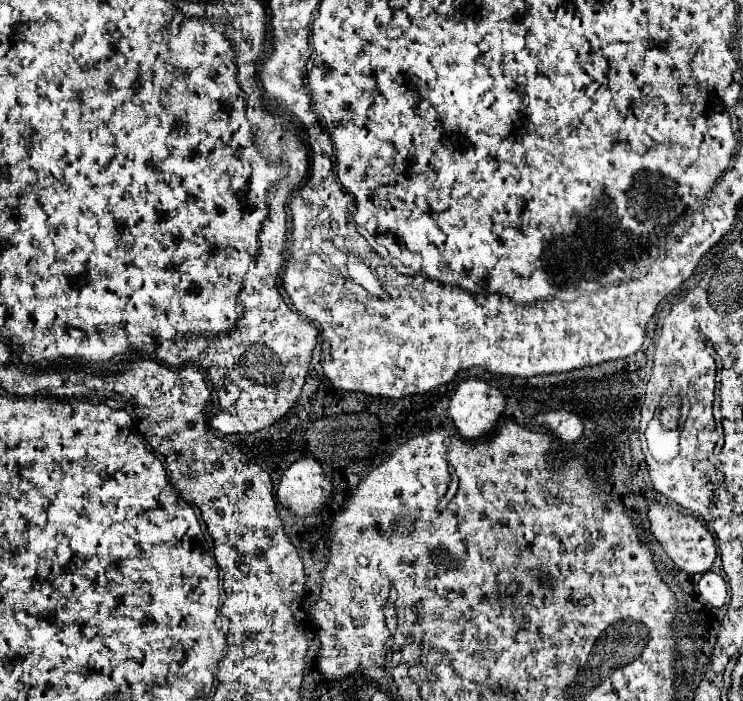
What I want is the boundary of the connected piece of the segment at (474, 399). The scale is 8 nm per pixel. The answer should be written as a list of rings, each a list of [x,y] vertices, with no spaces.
[[[468,378],[458,384],[450,400],[450,418],[464,438],[480,438],[490,432],[506,402],[498,388],[482,378]]]

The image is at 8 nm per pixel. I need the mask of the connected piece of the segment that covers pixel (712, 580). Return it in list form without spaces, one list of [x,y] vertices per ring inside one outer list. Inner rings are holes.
[[[706,572],[702,578],[700,578],[700,584],[698,584],[698,592],[700,596],[716,606],[716,608],[722,608],[724,606],[724,600],[726,600],[726,582],[720,574],[714,574],[714,572]]]

